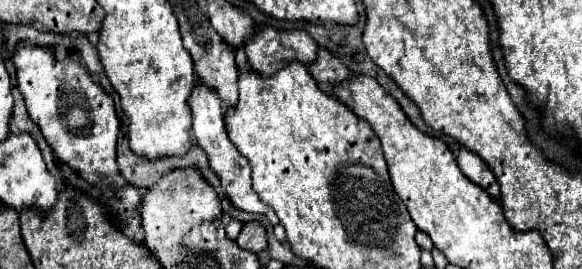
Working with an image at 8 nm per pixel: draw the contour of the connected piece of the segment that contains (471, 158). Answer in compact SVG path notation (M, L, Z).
M460 147L460 151L458 151L458 165L460 165L462 173L470 181L474 181L476 185L484 187L490 193L490 197L500 199L500 185L498 185L494 173L490 171L490 167L476 153L468 151L466 147Z

